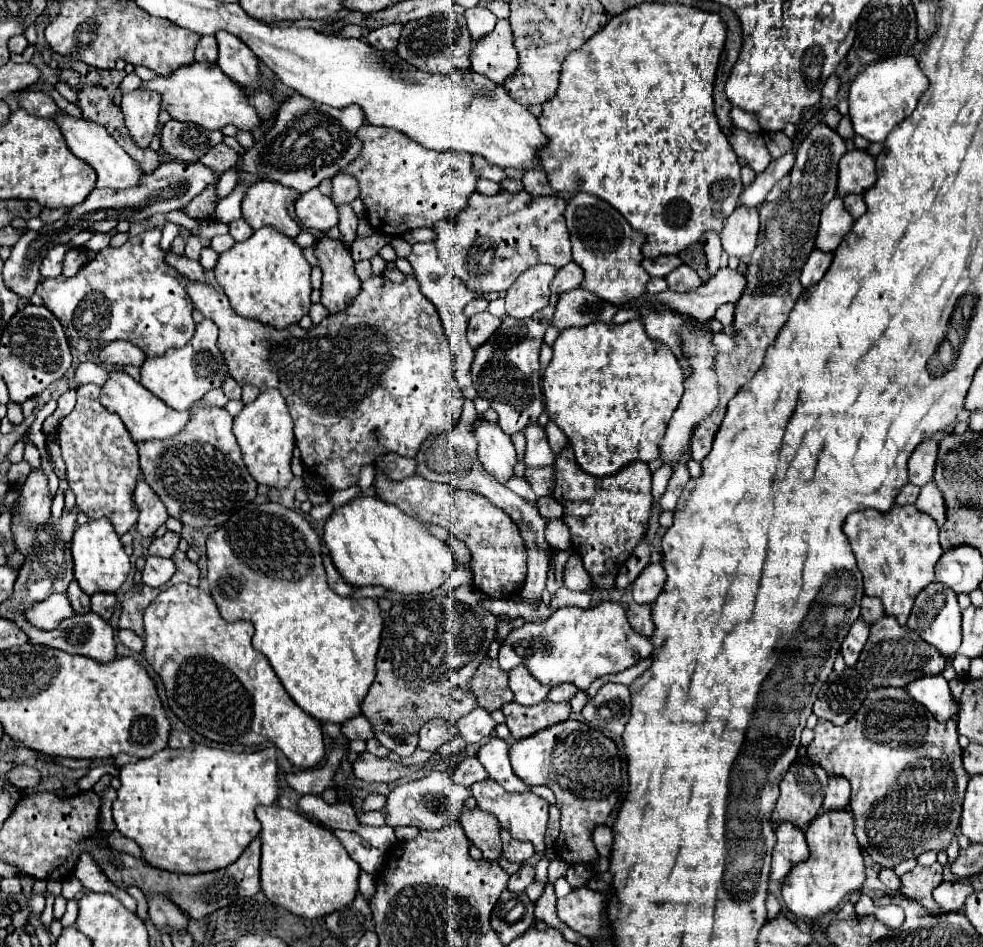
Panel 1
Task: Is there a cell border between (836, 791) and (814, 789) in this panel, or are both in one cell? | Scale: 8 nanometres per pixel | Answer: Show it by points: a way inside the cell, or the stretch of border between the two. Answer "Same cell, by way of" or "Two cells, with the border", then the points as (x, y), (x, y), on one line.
Two cells, with the border (821, 812), (825, 797), (825, 790), (828, 786), (829, 776)

